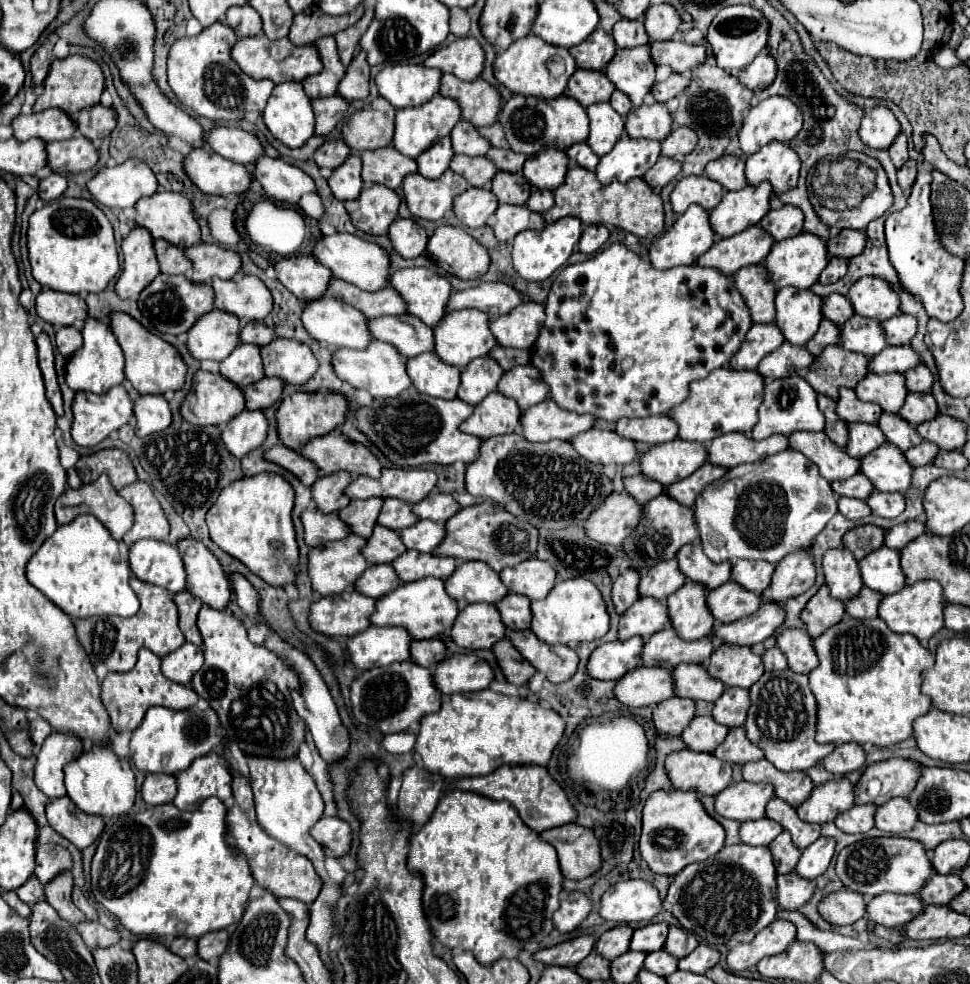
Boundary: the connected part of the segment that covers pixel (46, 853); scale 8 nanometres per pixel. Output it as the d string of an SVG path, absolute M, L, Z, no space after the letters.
M37 846L35 848L35 876L39 878L39 882L45 886L47 882L51 882L61 870L71 870L73 862L71 862L71 854L69 850L65 850L63 846Z

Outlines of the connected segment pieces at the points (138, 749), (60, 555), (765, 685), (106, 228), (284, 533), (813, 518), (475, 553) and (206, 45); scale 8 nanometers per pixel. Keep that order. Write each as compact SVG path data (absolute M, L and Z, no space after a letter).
M153 706L147 710L141 726L131 734L131 760L141 772L175 776L177 772L187 770L195 758L209 754L223 742L223 738L217 734L217 726L219 720L213 710L203 712L195 706L175 712L169 708Z
M93 514L59 526L27 562L27 580L73 620L97 614L133 616L139 610L139 598L129 586L129 576L131 570L119 542Z
M789 668L779 672L765 672L757 684L753 684L753 690L749 690L749 698L751 706L745 722L747 738L765 752L765 758L777 770L805 772L833 752L833 744L815 742L817 704L805 674L795 674Z
M57 198L35 210L29 218L27 250L33 278L65 294L101 292L119 272L113 228L101 208L83 198Z
M269 472L229 484L207 512L211 540L271 586L293 584L299 564L295 528L291 522L293 496L291 484L279 474Z
M787 448L757 464L731 468L723 478L705 486L697 496L693 514L699 528L699 544L711 562L743 558L777 564L787 554L813 544L815 536L837 514L837 498L817 466L797 450Z
M481 502L461 508L445 522L445 538L433 554L451 556L455 560L479 560L489 564L495 572L501 572L505 566L517 566L519 562L533 558L537 540L537 530L529 522L515 518L507 510L497 508L493 502Z
M217 22L203 28L201 34L191 38L185 36L171 46L167 58L169 86L183 106L195 110L205 118L223 116L223 112L227 112L227 116L235 116L223 122L237 122L245 116L245 112L263 112L275 84L271 80L253 80L239 70L239 66L229 56L229 50L235 42L237 36L233 28Z

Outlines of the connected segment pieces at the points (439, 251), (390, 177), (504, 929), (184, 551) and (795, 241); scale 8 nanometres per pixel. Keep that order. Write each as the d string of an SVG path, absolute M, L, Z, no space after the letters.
M455 226L437 228L427 242L427 252L439 268L461 280L481 278L491 262L487 250L463 228Z
M393 146L375 150L375 152L363 152L363 182L371 184L383 184L387 188L397 190L407 174L417 172L417 162L399 154Z
M451 790L451 792L445 792L443 798L439 800L431 820L417 832L411 836L409 840L409 856L407 856L407 870L413 872L413 874L419 874L423 878L423 910L425 910L425 916L427 916L427 922L431 926L431 932L433 936L447 948L457 948L461 946L463 950L469 950L473 952L473 956L477 958L477 962L481 964L493 964L495 960L503 958L505 950L507 948L523 948L527 942L541 942L545 936L549 936L549 932L553 930L553 912L557 910L559 906L559 894L561 894L561 882L563 882L563 874L559 870L559 862L557 862L557 854L555 854L555 848L541 840L539 834L531 828L527 828L521 818L517 816L515 808L509 804L509 802L495 802L495 800L489 800L485 796L479 796L479 794L473 794L473 792L461 792L461 790Z
M181 538L177 550L187 572L187 590L217 610L225 610L231 600L231 584L211 550L193 538Z
M799 234L781 242L773 244L773 250L767 254L763 266L767 270L767 280L771 284L775 284L775 288L785 288L785 286L793 286L799 290L807 290L809 286L813 286L821 274L821 270L827 266L827 244L813 236L813 234Z

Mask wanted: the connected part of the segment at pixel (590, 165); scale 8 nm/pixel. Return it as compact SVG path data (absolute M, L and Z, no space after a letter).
M585 142L573 144L571 148L567 148L567 156L569 156L571 160L575 160L579 166L587 168L587 170L595 170L595 166L597 166L597 162L599 162L599 158L593 154L593 150L591 150Z

